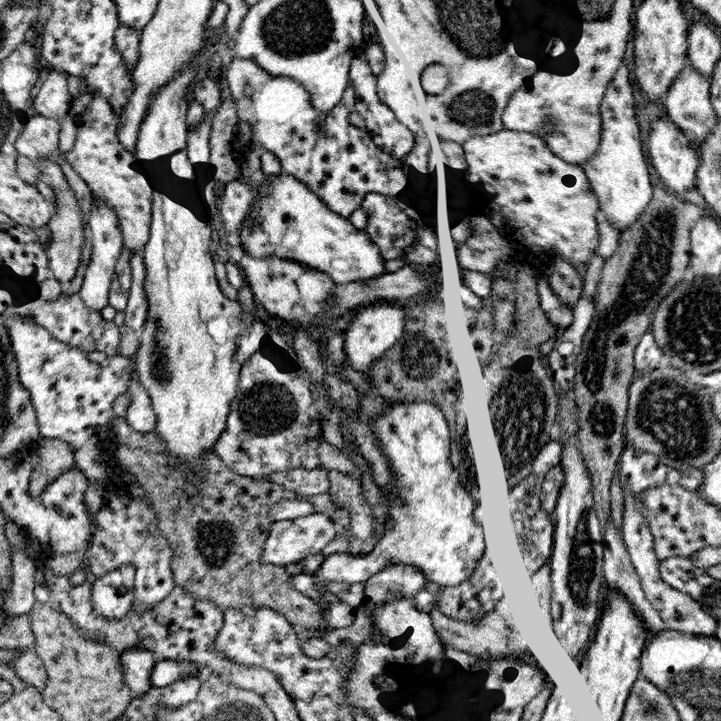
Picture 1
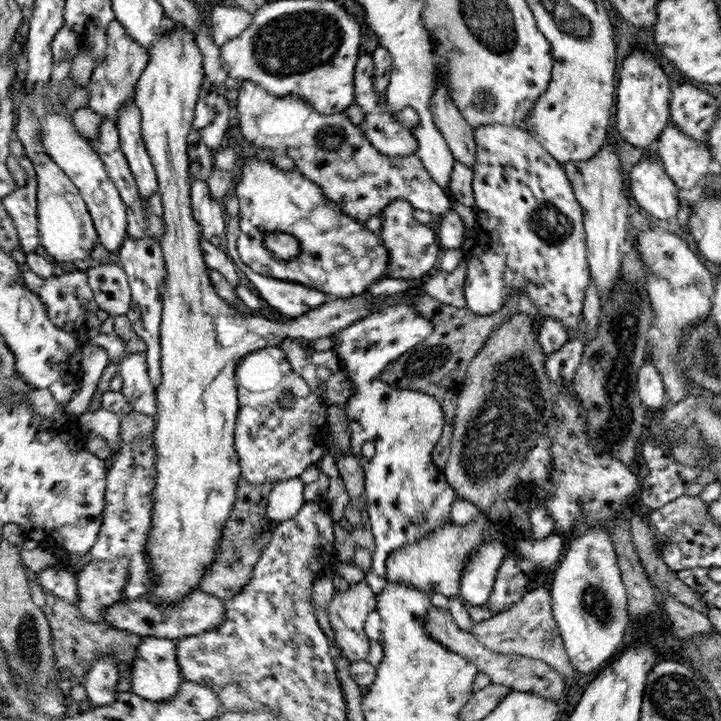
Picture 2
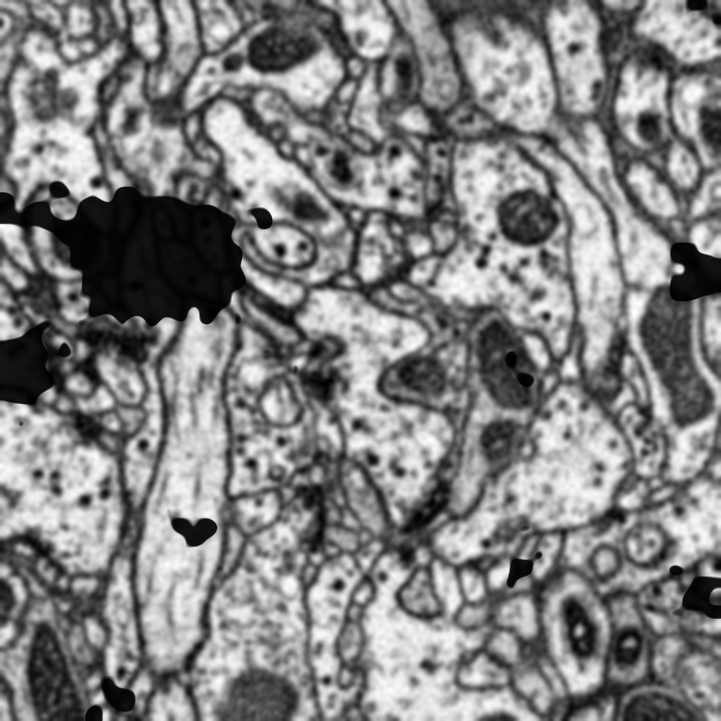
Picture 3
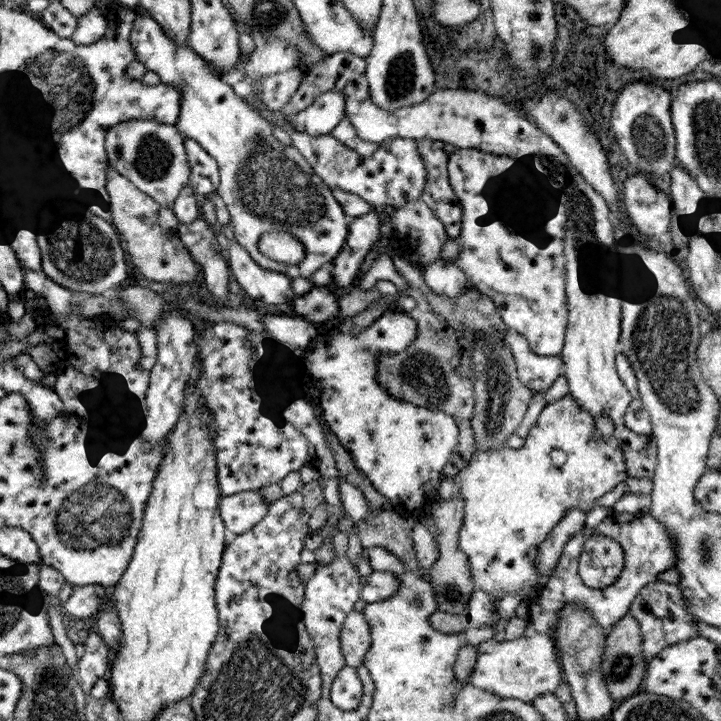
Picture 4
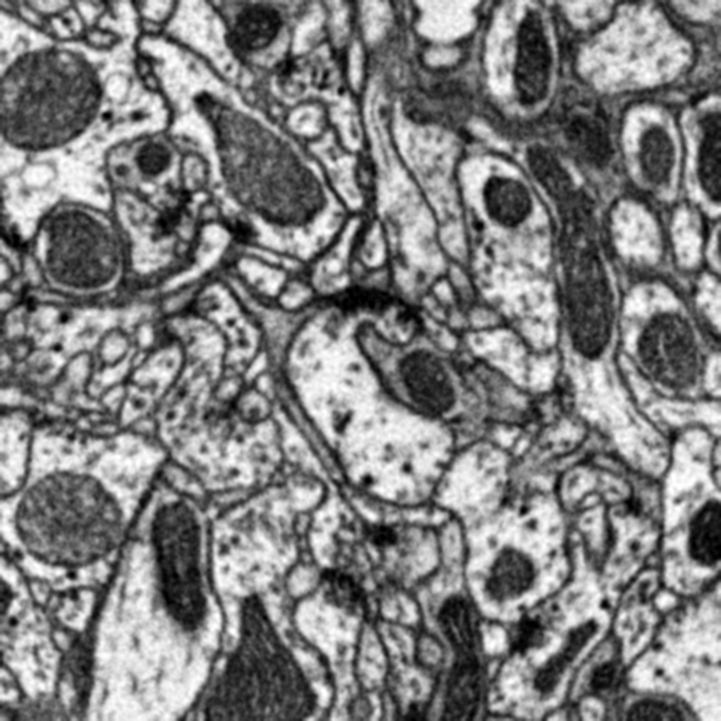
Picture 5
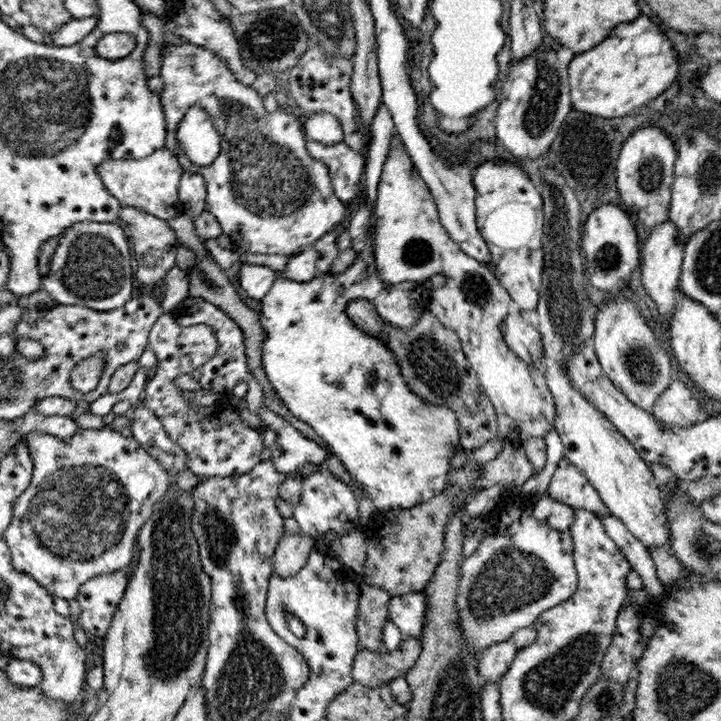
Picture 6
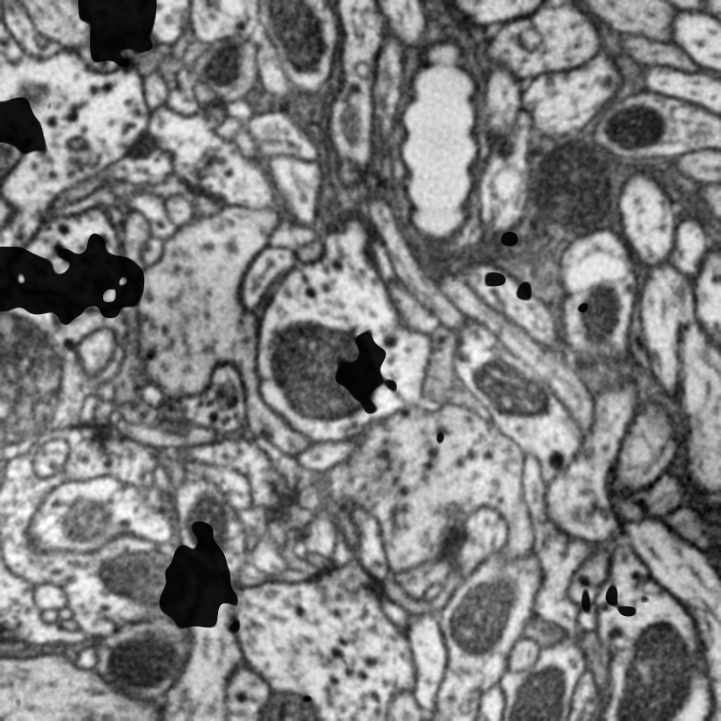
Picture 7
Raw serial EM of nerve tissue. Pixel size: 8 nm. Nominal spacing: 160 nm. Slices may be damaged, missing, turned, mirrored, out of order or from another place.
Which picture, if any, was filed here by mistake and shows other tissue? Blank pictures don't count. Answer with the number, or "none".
none

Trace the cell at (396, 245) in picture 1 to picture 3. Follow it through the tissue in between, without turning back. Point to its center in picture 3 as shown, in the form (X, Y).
(380, 256)

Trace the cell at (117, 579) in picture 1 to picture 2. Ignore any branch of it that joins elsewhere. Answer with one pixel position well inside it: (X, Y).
(100, 585)

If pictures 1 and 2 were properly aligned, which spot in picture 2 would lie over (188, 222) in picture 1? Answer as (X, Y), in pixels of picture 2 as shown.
(190, 227)

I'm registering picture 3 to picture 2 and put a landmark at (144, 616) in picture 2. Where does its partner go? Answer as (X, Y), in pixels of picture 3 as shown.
(152, 626)

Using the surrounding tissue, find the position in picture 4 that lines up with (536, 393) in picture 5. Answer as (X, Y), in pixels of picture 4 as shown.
(532, 394)

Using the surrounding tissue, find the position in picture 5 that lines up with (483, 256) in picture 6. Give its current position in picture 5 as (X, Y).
(486, 282)

